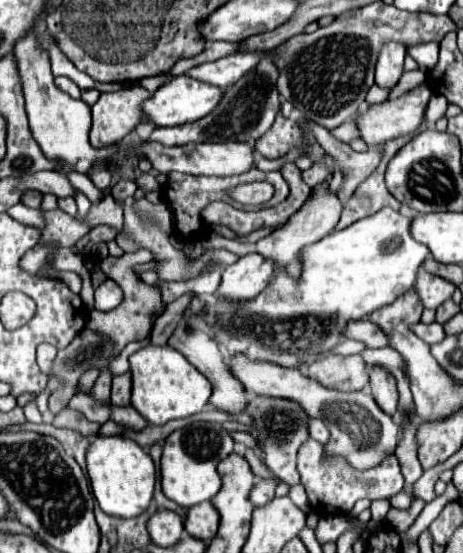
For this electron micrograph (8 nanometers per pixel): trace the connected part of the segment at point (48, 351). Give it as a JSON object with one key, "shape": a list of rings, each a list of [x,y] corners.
{"shape":[[[45,344],[37,349],[37,363],[44,373],[50,373],[50,365],[56,357],[56,348],[50,344]]]}

